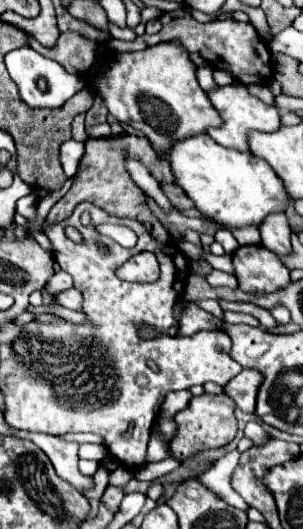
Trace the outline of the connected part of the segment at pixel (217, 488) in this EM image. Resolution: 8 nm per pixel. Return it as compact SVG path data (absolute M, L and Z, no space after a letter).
M232 451L232 453L224 455L222 459L218 459L218 463L216 463L212 469L200 473L196 479L198 479L208 491L216 493L220 499L224 499L224 501L228 501L230 505L246 511L248 505L242 501L240 495L236 495L236 491L234 491L232 485L230 485L232 473L234 473L234 469L236 469L236 465L238 465L238 457L240 457L238 451Z

